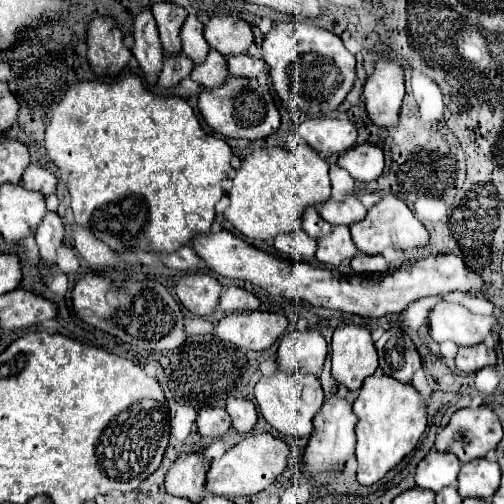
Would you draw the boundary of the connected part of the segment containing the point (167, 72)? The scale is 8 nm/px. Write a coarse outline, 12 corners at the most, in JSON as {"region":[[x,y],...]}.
{"region":[[186,55],[166,57],[158,85],[178,85],[194,63]]}

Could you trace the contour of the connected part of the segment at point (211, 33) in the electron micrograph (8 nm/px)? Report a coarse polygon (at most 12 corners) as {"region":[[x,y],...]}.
{"region":[[212,17],[204,37],[212,49],[244,55],[254,43],[238,17]]}

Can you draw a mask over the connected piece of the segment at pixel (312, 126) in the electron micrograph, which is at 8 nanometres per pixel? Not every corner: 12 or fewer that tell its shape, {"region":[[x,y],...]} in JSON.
{"region":[[320,117],[298,127],[306,145],[324,157],[348,151],[356,127]]}

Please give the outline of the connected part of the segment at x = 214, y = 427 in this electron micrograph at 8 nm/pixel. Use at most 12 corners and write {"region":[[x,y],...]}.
{"region":[[204,407],[196,423],[202,437],[222,437],[230,419],[222,407]]}

